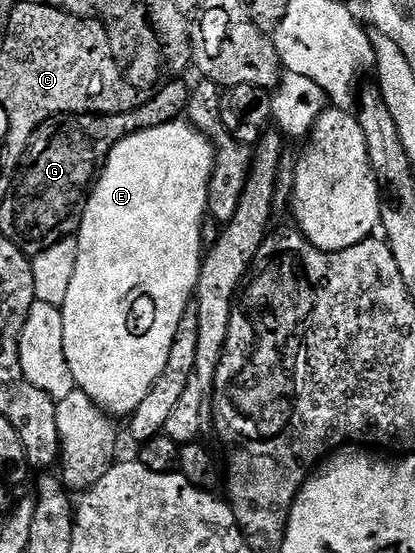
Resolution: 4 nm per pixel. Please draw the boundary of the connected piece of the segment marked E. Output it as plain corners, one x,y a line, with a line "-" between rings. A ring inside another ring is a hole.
178,121
159,125
155,129
147,129
119,141
115,149
111,149
109,159
99,172
99,178
92,188
89,203
85,206
85,216
81,218
80,228
75,236
77,240
77,260
75,261
75,277
71,277
71,286
67,289
67,301
61,306
63,317
63,353
67,353
67,365
71,369
76,390
87,393
91,401
110,417
128,417
135,409
139,409
143,397
159,381
159,373
167,365
167,353
171,353
171,341
175,341
175,329
179,329
179,321
185,310
191,306
201,272
203,248
201,246
201,226
209,210
209,182
213,172
213,147
209,138
199,133
187,121

